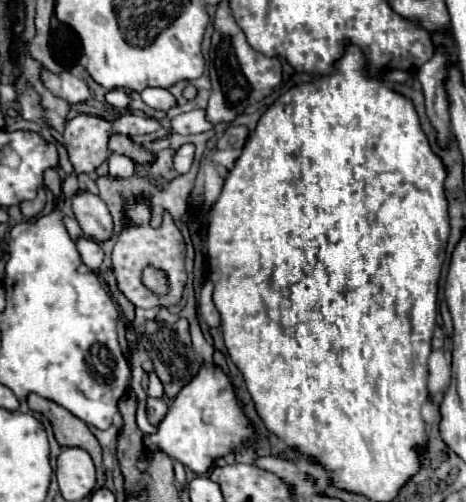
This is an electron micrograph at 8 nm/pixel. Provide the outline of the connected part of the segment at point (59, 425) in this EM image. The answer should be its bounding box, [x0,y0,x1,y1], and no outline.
[29,393,103,485]

